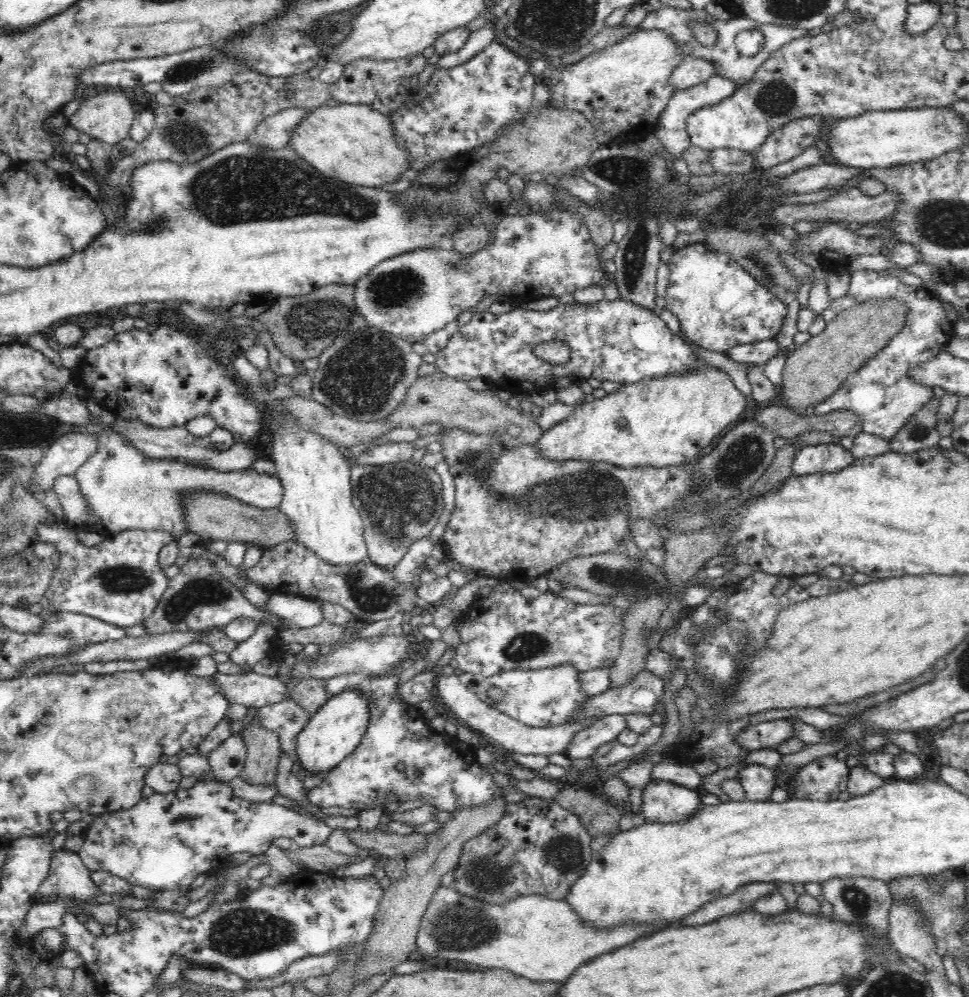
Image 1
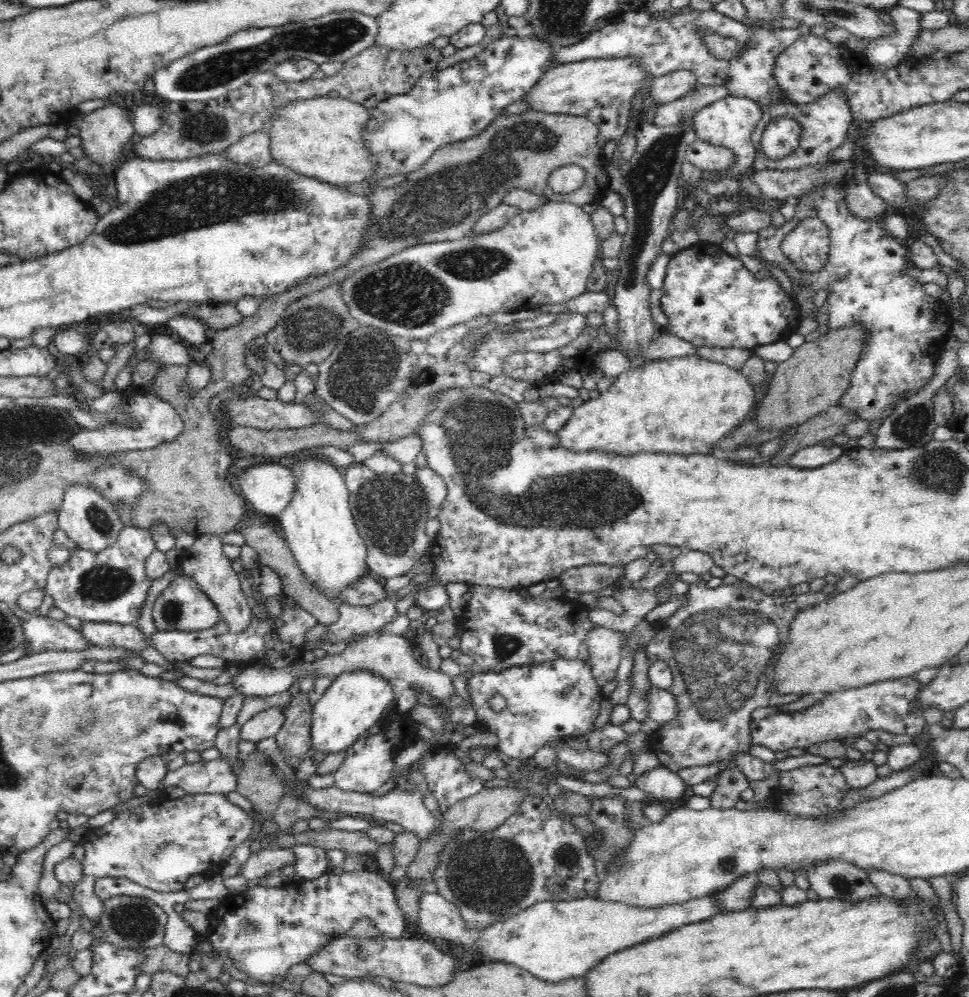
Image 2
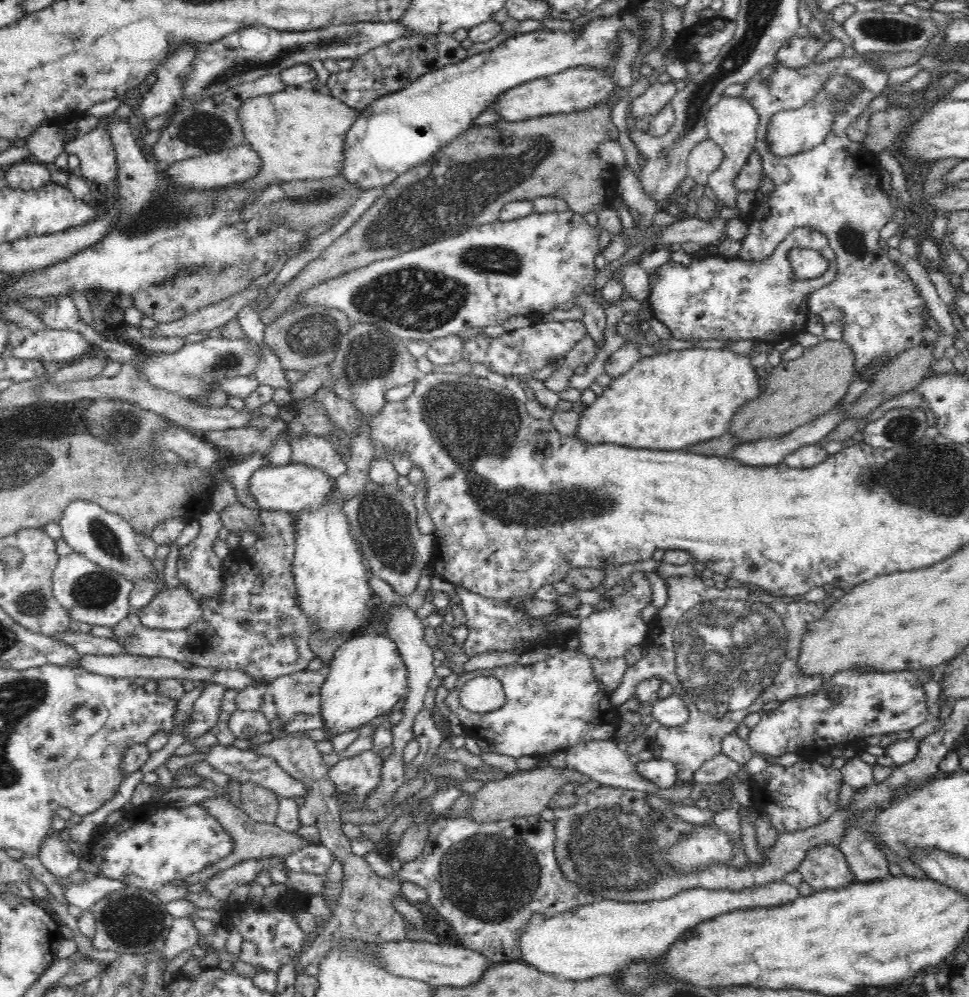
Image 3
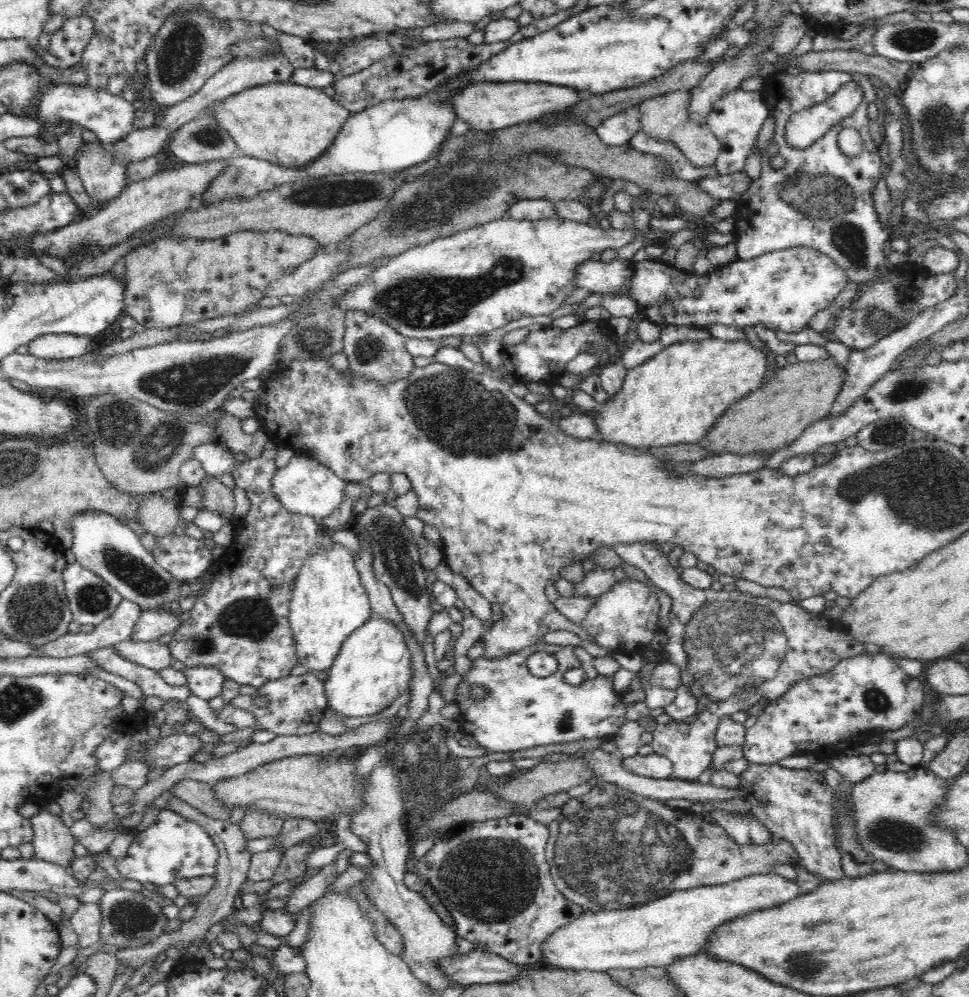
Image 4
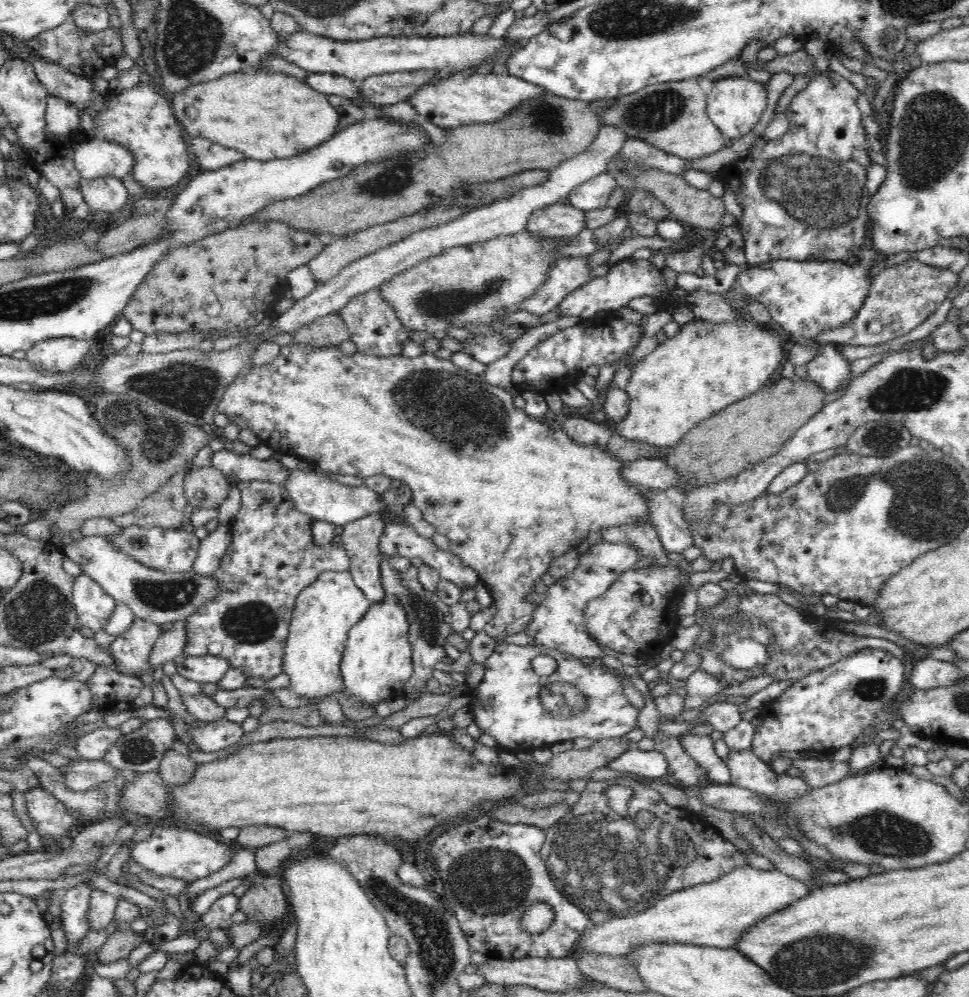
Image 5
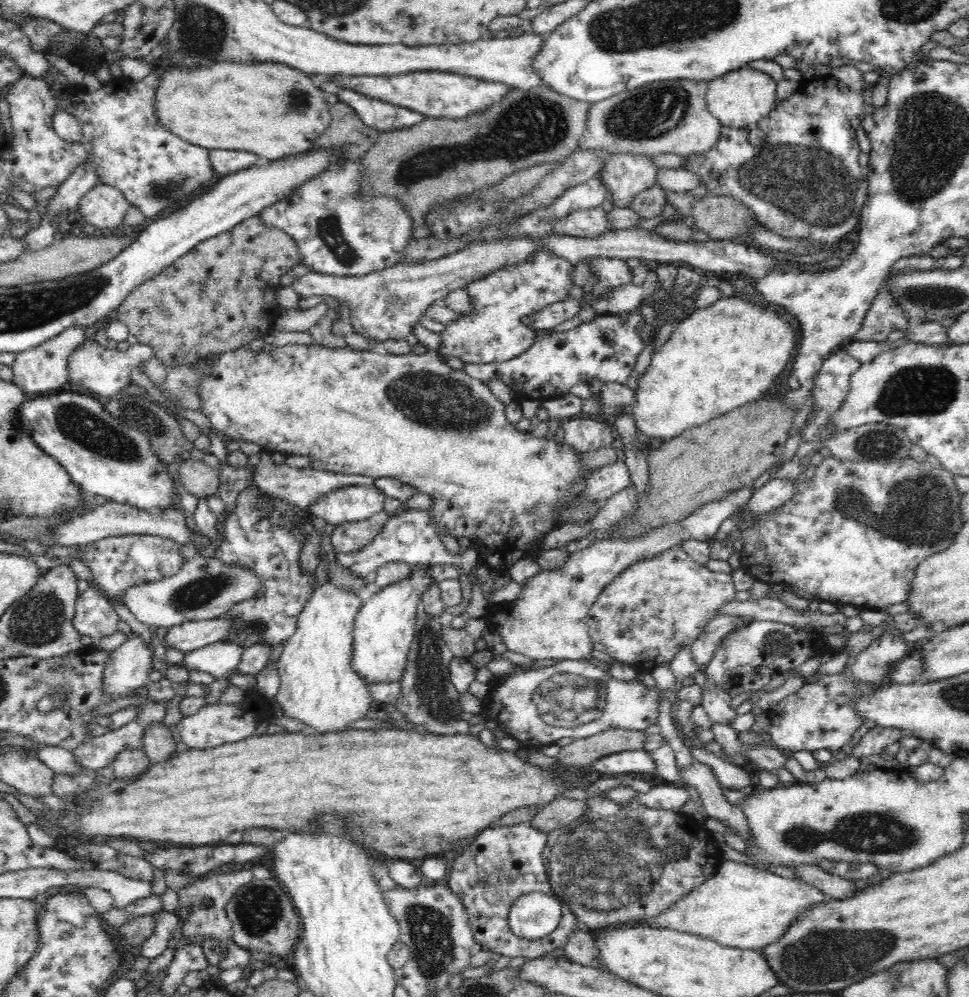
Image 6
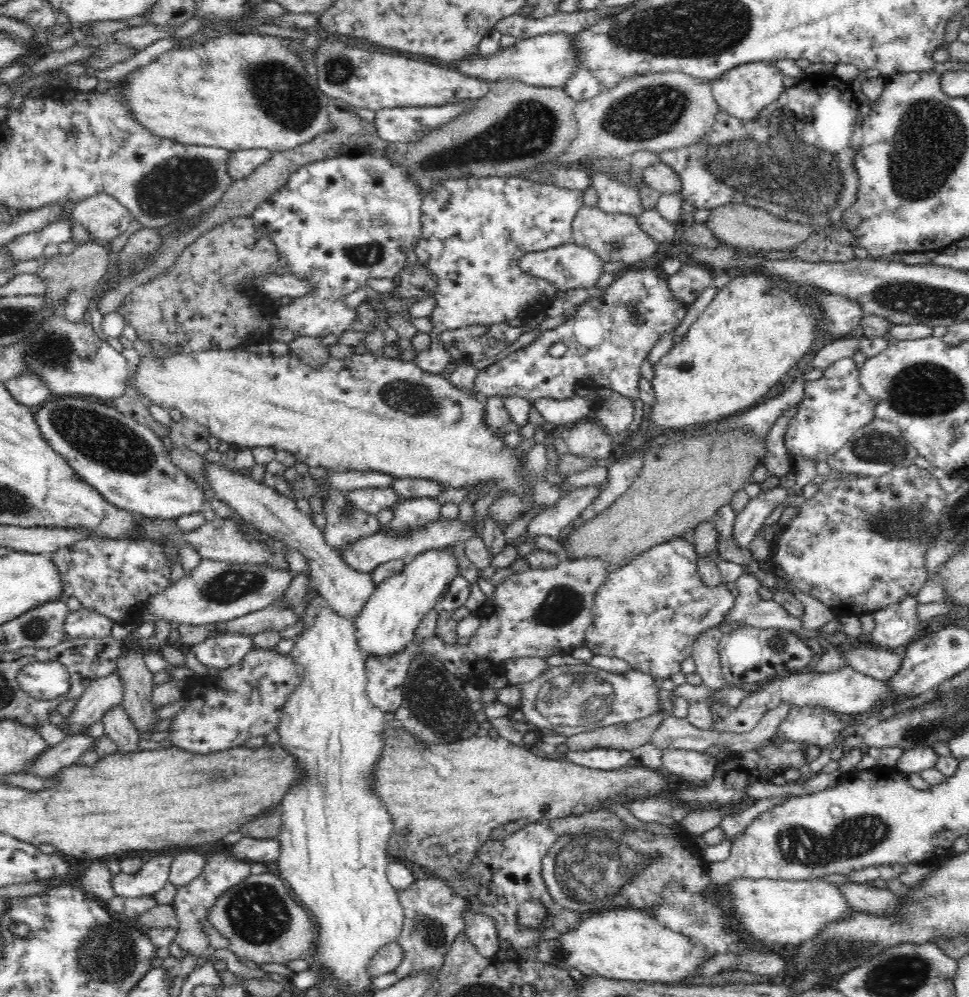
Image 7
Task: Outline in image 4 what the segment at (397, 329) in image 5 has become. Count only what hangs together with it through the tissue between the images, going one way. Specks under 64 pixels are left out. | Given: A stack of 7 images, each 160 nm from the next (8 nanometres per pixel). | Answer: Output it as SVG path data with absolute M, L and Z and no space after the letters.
M362 310L346 311L343 352L347 355L349 370L358 373L360 377L376 381L380 385L385 385L394 379L407 377L415 367L412 361L413 356L406 348L406 337L401 336L392 326L380 318Z

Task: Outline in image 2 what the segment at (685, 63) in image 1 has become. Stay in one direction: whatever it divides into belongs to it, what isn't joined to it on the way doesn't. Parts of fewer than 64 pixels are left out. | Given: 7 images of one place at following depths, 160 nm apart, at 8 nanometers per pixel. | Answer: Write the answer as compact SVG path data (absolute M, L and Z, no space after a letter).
M676 70L652 79L649 97L658 106L682 98L698 86L696 75L691 70Z

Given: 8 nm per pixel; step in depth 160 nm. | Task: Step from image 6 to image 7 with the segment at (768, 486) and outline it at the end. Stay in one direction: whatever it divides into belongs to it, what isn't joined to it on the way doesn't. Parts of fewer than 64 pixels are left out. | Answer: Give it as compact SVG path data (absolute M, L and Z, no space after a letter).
M774 487L773 489L760 492L760 494L749 500L745 508L736 515L733 537L737 540L738 546L746 548L754 540L756 533L762 528L764 520L770 516L771 512L780 502L784 502L791 493L784 487Z

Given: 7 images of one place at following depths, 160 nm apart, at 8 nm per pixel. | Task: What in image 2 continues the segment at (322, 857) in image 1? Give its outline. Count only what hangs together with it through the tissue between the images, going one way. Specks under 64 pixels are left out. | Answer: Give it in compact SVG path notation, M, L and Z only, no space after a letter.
M268 848L251 853L240 868L240 876L247 880L264 877L266 874L277 873L283 866L294 865L295 854L290 848Z

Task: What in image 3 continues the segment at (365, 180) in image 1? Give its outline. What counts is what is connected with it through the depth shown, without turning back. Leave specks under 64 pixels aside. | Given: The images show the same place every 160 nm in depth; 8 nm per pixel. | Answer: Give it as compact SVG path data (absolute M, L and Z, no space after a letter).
M291 87L274 94L249 98L238 107L237 111L243 128L243 143L249 144L254 152L258 153L263 164L254 178L242 182L242 187L248 191L264 191L275 183L320 180L342 175L346 133L360 113L332 95L322 94L316 88L304 89L304 87Z

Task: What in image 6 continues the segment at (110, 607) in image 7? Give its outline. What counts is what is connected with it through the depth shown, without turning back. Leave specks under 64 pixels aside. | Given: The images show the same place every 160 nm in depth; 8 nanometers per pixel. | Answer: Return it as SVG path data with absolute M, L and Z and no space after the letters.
M124 534L124 536L109 536L90 544L80 545L75 554L76 560L84 562L92 572L94 588L110 602L124 603L124 592L130 586L154 582L162 578L174 576L184 564L179 550L181 544L171 538L152 536L151 534Z

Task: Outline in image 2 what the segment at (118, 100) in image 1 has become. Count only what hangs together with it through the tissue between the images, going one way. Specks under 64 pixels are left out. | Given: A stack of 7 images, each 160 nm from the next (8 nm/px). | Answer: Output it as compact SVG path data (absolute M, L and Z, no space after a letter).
M106 102L105 107L93 110L88 114L82 114L78 111L73 112L72 116L65 122L66 125L76 124L79 126L79 138L82 140L81 148L83 154L96 162L98 166L105 166L111 171L112 162L120 158L122 146L128 142L130 137L135 133L133 120L128 116L125 108L116 104Z

